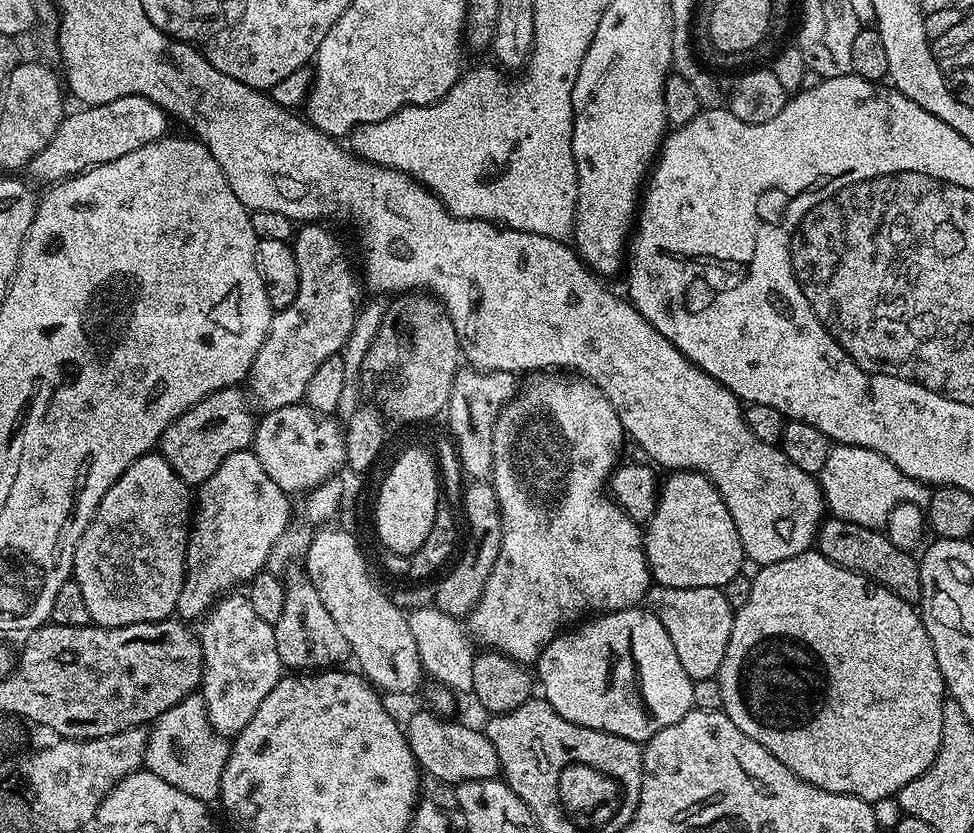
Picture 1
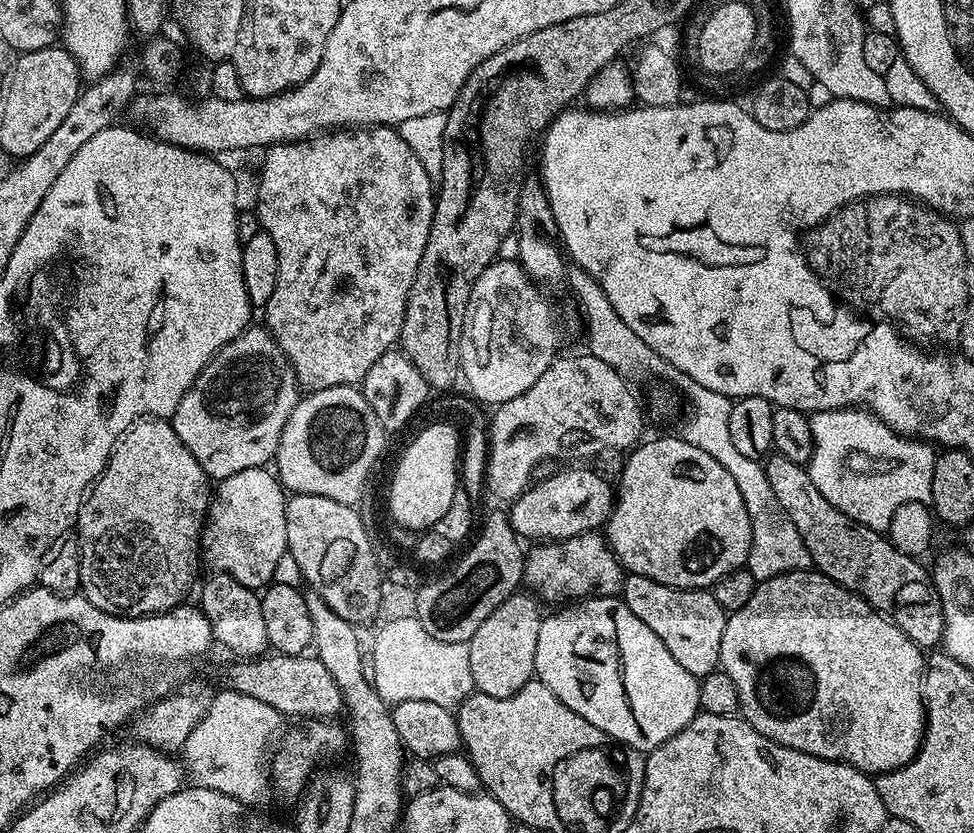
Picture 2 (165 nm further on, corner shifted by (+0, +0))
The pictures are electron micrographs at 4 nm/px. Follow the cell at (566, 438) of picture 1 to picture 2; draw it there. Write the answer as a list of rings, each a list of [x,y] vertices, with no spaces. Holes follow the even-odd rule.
[[[587,532],[581,536],[575,536],[569,540],[558,540],[555,542],[540,542],[536,548],[527,553],[524,566],[523,583],[527,585],[533,593],[538,594],[541,601],[560,600],[563,596],[568,598],[587,598],[589,596],[614,596],[622,588],[622,569],[620,561],[608,547],[607,539],[596,532]]]

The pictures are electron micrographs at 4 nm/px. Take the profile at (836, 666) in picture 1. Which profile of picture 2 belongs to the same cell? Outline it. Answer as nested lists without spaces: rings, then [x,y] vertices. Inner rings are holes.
[[[817,570],[784,572],[769,580],[759,581],[754,594],[750,594],[750,602],[746,602],[742,610],[731,613],[726,622],[726,630],[722,630],[720,668],[734,681],[734,687],[738,690],[739,715],[743,716],[746,722],[750,722],[750,726],[754,726],[758,734],[782,746],[790,746],[790,750],[798,750],[802,754],[814,754],[814,758],[833,760],[839,764],[849,764],[860,772],[869,774],[898,770],[909,764],[918,754],[924,741],[926,723],[925,667],[926,656],[921,647],[916,645],[892,619],[869,605],[863,597],[843,588],[838,582],[832,581],[830,577],[824,576]]]

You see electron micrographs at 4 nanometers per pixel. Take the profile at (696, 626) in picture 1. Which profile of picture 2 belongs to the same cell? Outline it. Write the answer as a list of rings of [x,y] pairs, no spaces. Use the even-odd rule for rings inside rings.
[[[628,574],[622,580],[622,599],[630,610],[634,610],[636,617],[642,618],[642,622],[662,638],[666,650],[670,650],[682,670],[703,678],[720,668],[722,630],[726,630],[728,616],[711,591],[675,588],[654,582],[654,578]]]

